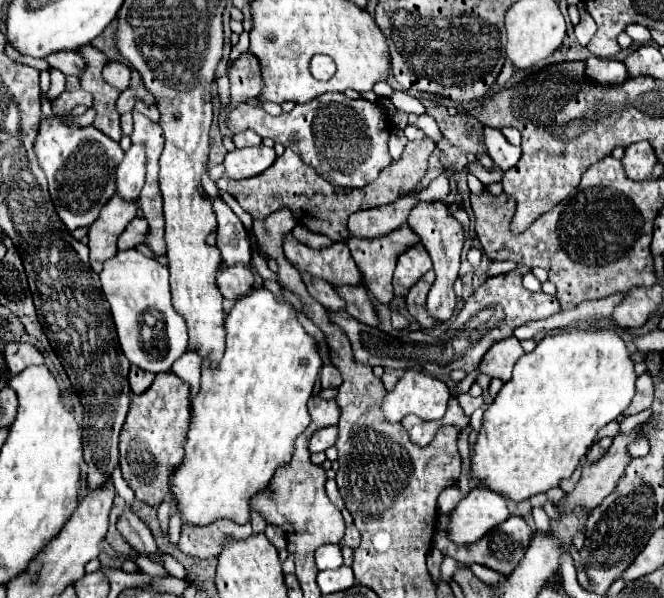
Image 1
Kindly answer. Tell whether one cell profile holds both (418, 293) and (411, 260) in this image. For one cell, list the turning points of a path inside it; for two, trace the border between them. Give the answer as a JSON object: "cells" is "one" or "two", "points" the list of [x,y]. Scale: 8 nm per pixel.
{"cells":"two","points":[[405,297],[407,297],[409,290],[430,269],[432,269]]}

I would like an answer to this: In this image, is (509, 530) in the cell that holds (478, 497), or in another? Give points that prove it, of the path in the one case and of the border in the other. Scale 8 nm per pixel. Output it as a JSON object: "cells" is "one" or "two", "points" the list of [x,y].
{"cells":"two","points":[[446,531],[451,542],[457,544],[475,543],[483,538],[487,532],[495,529],[501,522],[505,522],[510,516]]}

